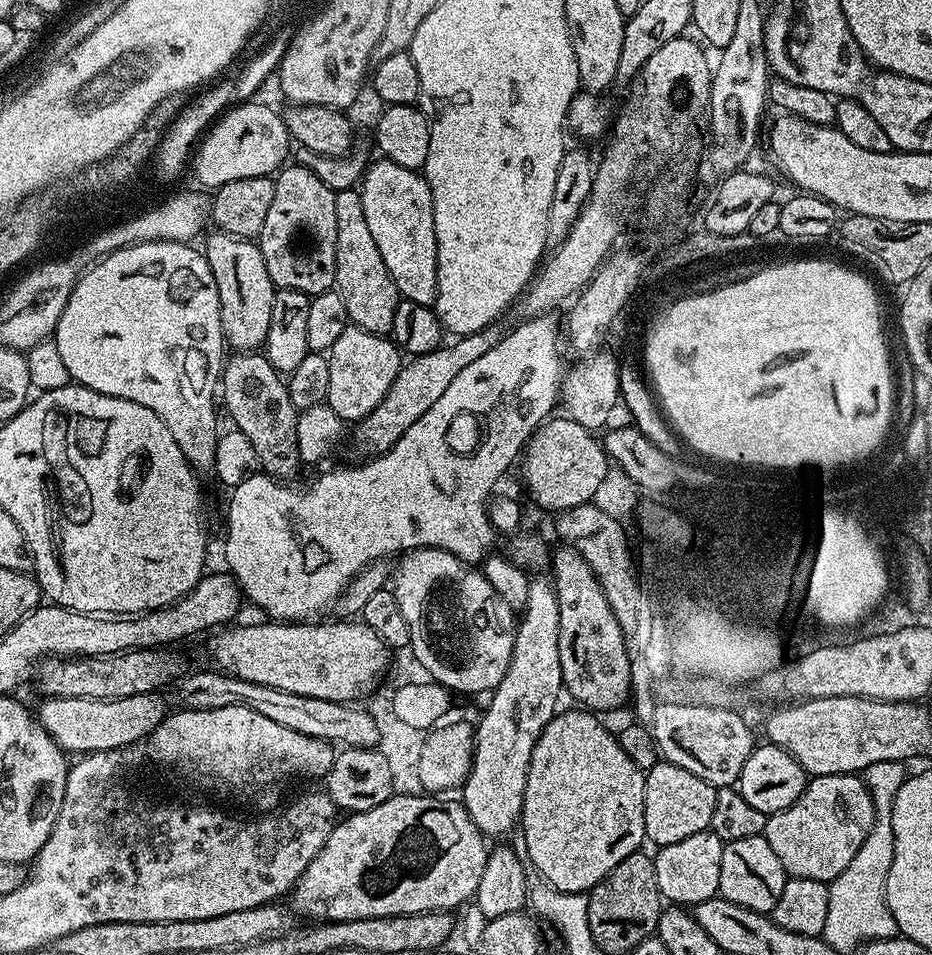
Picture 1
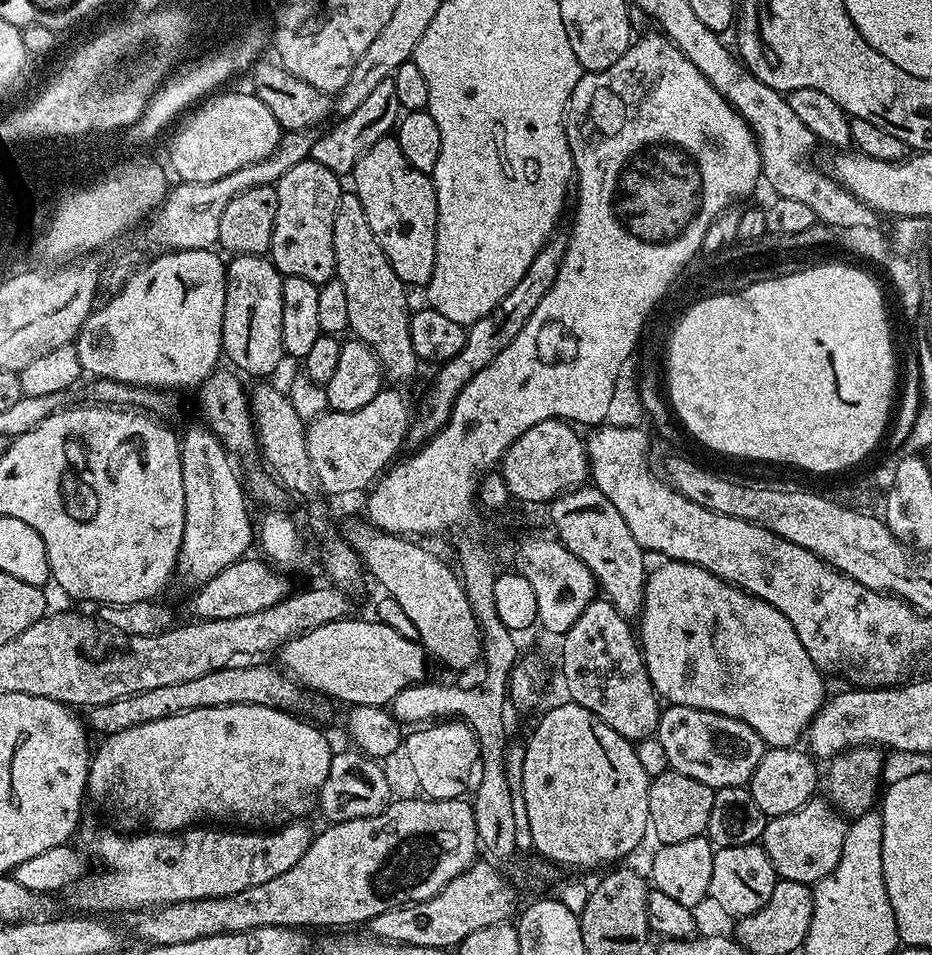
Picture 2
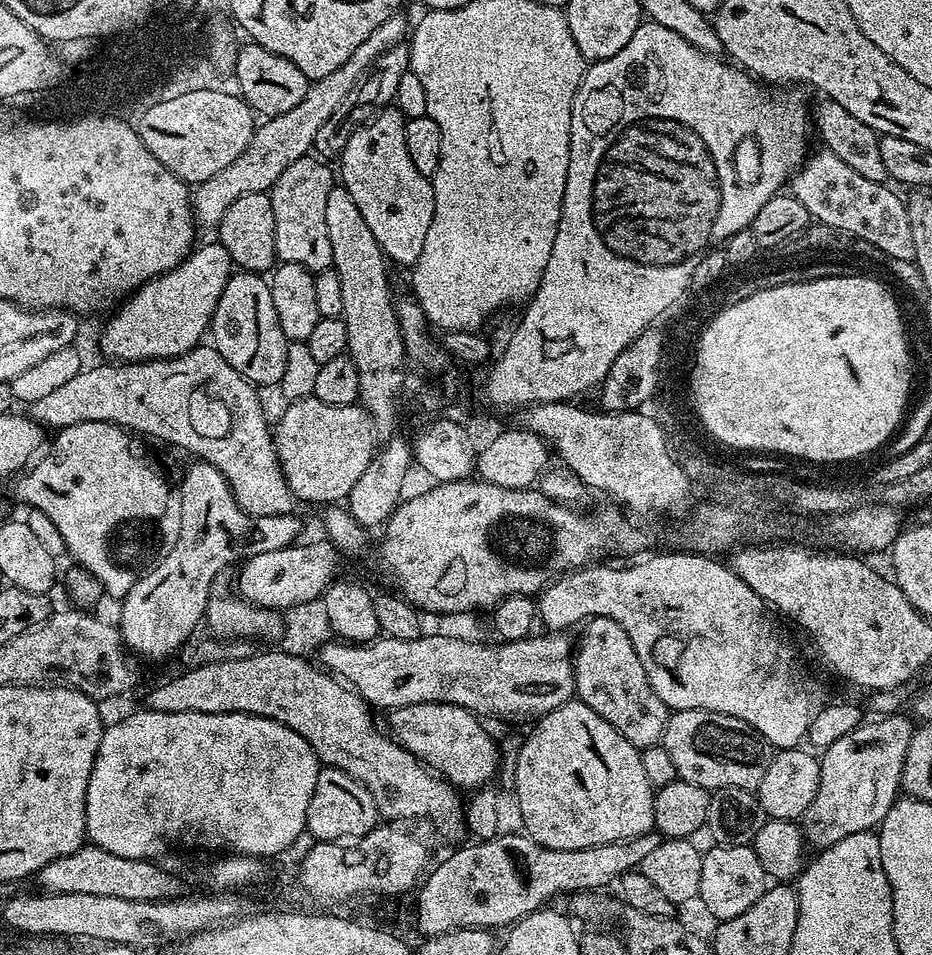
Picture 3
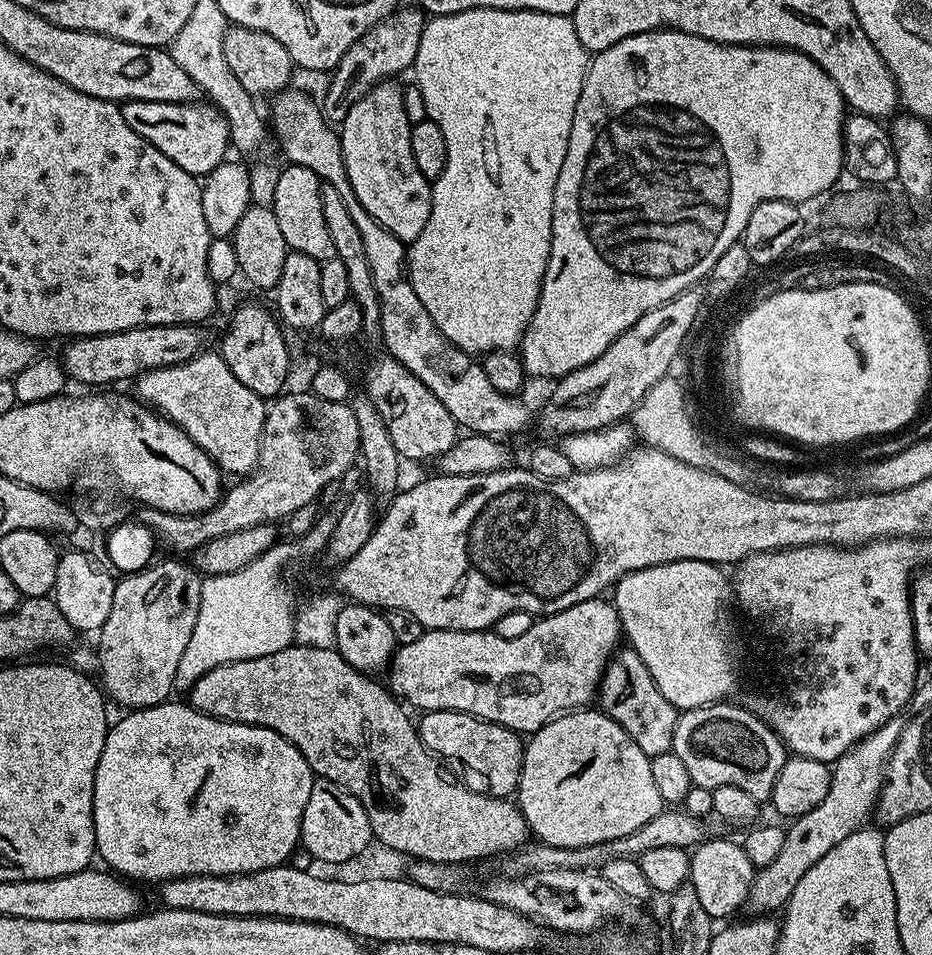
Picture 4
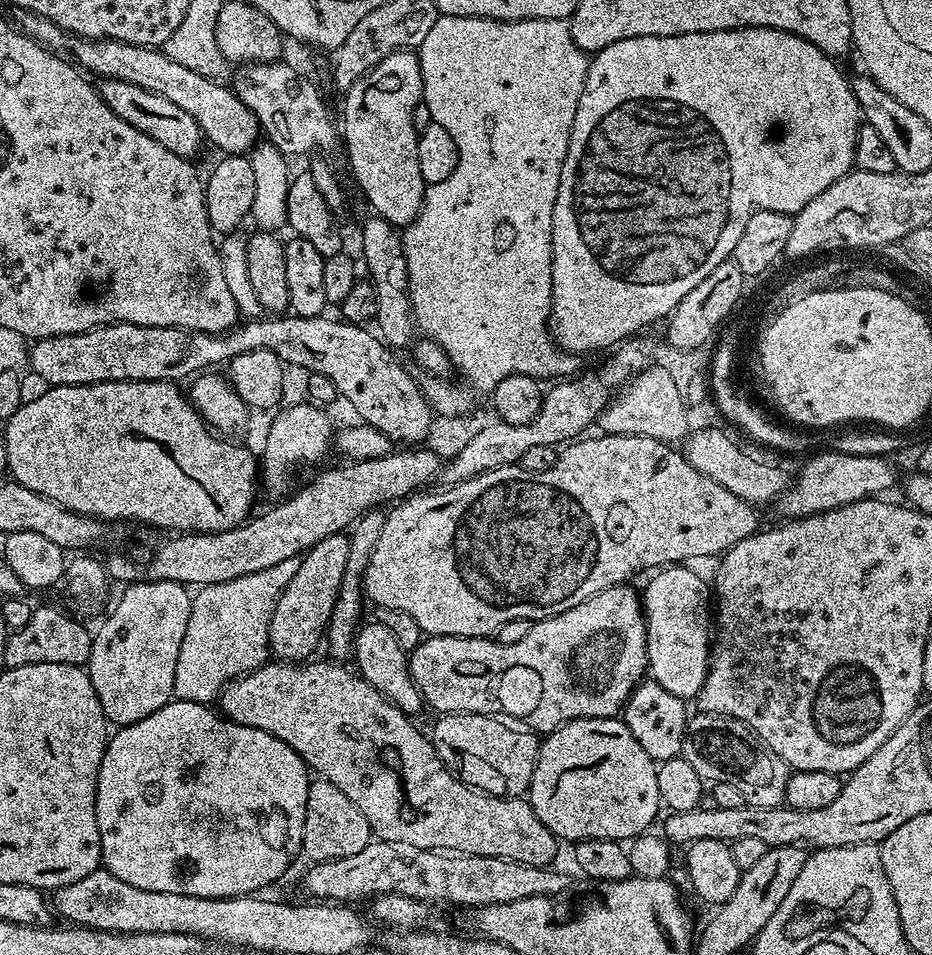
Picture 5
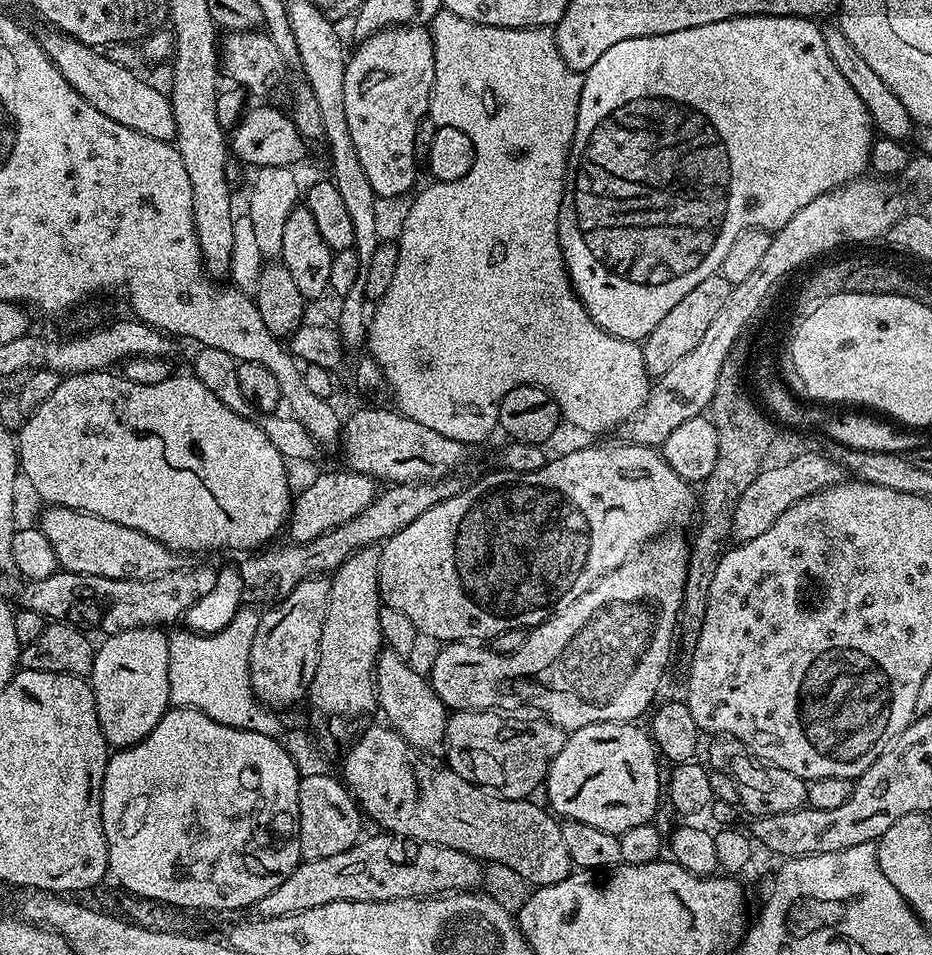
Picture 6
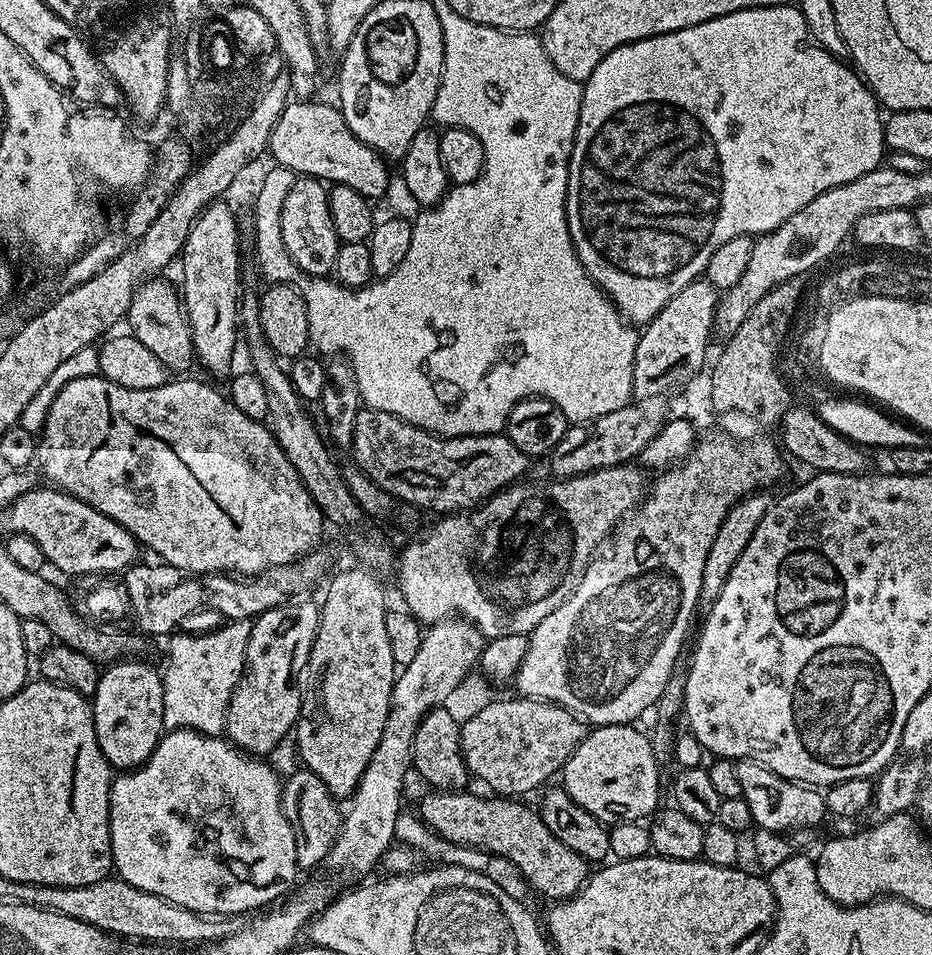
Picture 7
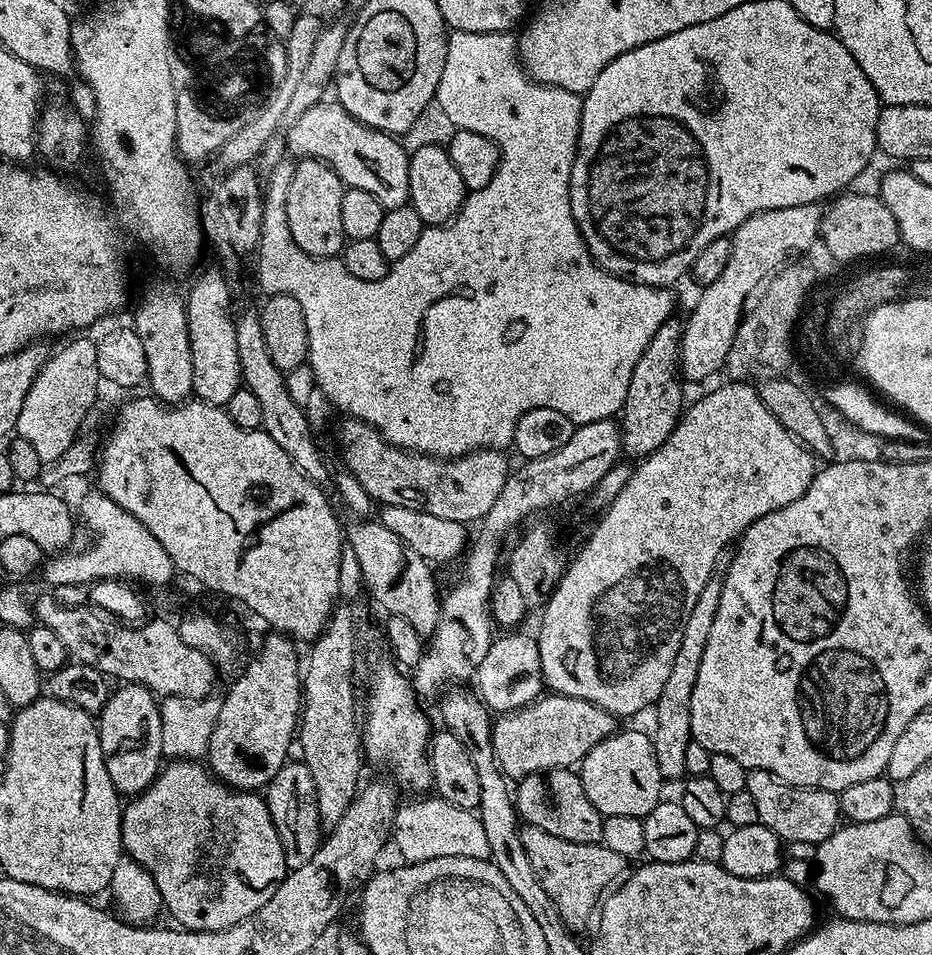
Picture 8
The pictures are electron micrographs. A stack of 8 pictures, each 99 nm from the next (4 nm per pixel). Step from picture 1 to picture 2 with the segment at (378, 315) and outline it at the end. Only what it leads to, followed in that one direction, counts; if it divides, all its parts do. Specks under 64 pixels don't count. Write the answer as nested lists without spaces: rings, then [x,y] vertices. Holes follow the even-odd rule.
[[[344,190],[341,191],[340,197],[338,198],[338,208],[334,210],[334,262],[336,263],[336,274],[335,279],[342,282],[344,291],[346,293],[346,303],[348,312],[350,313],[350,322],[348,323],[351,335],[357,340],[361,340],[362,343],[368,344],[374,350],[374,354],[378,358],[380,363],[381,373],[385,377],[388,376],[393,385],[403,385],[403,380],[408,380],[416,372],[418,367],[418,361],[414,354],[414,346],[410,343],[410,322],[412,321],[412,312],[410,307],[408,308],[408,292],[409,289],[403,284],[398,278],[398,274],[394,274],[394,266],[386,258],[386,254],[382,250],[382,246],[378,246],[378,238],[374,238],[374,230],[370,230],[370,222],[366,222],[366,210],[362,210],[362,202],[358,202],[355,191]]]

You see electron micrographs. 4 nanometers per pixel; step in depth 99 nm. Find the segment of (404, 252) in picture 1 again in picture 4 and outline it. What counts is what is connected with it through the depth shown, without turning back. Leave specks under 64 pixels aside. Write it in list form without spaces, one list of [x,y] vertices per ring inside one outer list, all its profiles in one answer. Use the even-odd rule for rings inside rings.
[[[395,79],[381,80],[362,98],[358,98],[358,102],[350,106],[338,131],[346,174],[350,178],[350,186],[354,186],[354,194],[358,194],[358,202],[362,202],[366,214],[386,226],[394,238],[411,242],[418,238],[418,234],[422,234],[432,213],[432,186],[414,163],[414,153],[410,151],[410,130],[413,124],[406,118],[404,88],[396,83]]]

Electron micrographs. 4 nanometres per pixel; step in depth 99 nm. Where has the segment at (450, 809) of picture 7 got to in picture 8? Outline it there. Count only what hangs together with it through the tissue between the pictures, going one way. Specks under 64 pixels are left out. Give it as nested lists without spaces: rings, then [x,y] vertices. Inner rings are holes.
[[[524,824],[520,829],[520,837],[522,846],[526,846],[530,866],[534,866],[546,894],[554,898],[558,914],[562,914],[569,928],[579,930],[588,919],[593,919],[609,887],[607,884],[623,870],[625,857],[614,854],[614,850],[601,843],[579,844],[566,842],[566,838],[554,838],[554,834],[546,834],[546,830],[538,830],[538,826],[533,824]]]

